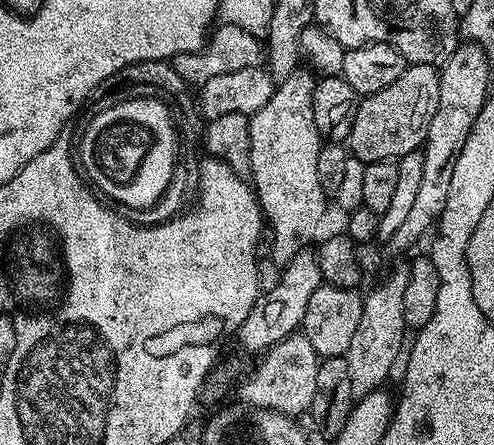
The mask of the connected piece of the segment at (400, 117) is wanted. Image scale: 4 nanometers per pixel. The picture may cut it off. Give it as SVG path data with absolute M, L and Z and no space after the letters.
M409 64L391 86L383 86L383 90L375 94L360 97L347 141L351 155L367 165L380 160L396 162L418 151L424 145L427 126L439 102L440 77L440 71L432 64Z

